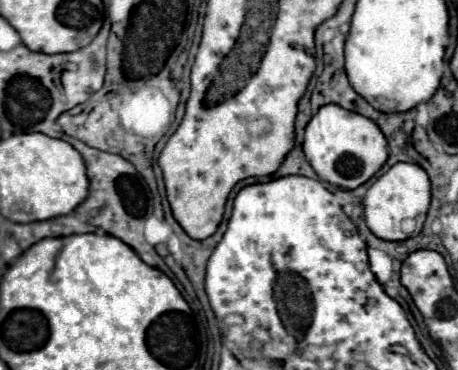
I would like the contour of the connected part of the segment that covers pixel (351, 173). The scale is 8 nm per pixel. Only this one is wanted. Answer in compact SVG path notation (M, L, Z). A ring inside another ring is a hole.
M326 104L318 110L318 114L308 122L304 134L304 154L316 174L342 190L354 190L372 178L388 160L388 144L376 122L360 116L356 112L348 112L338 104Z

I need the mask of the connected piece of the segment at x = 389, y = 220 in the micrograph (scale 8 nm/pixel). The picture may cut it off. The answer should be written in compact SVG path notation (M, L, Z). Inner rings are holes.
M398 162L386 174L382 174L366 192L364 200L364 218L370 232L382 240L406 240L410 238L400 230L404 218L416 220L416 230L412 236L420 234L430 206L430 180L428 174L412 162Z

